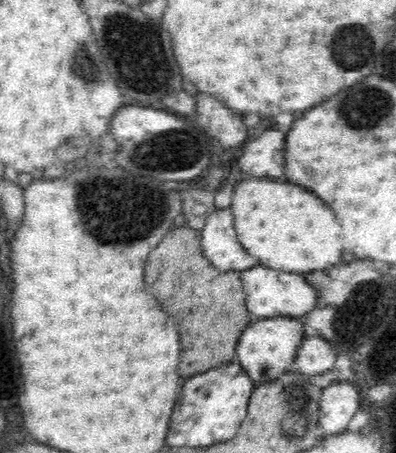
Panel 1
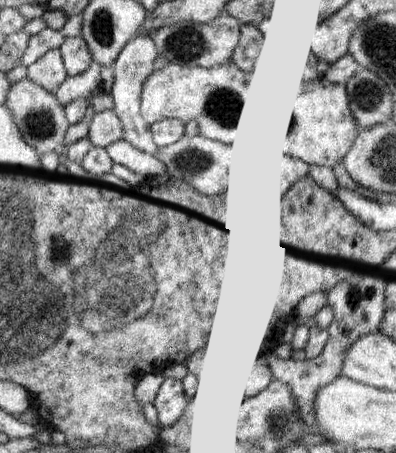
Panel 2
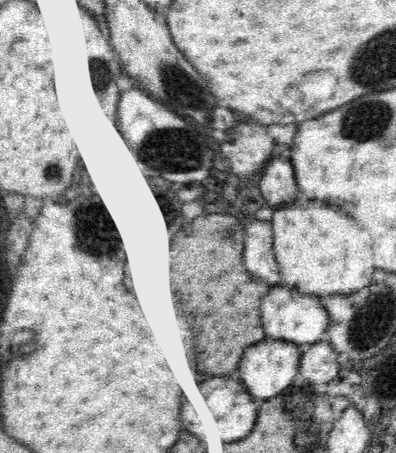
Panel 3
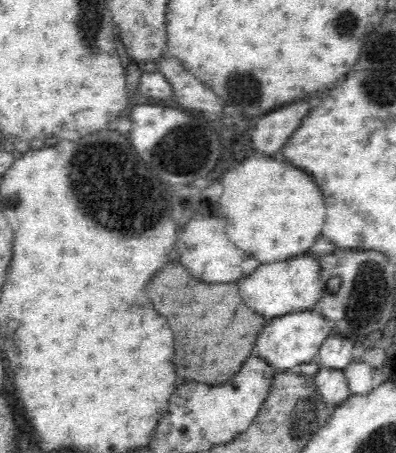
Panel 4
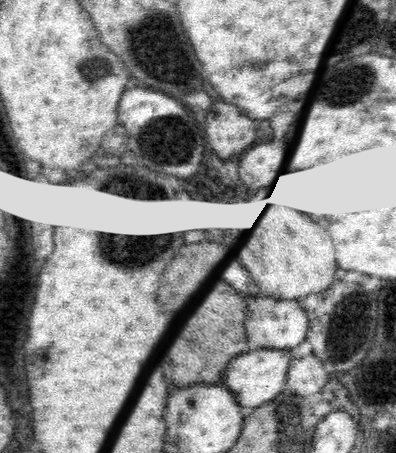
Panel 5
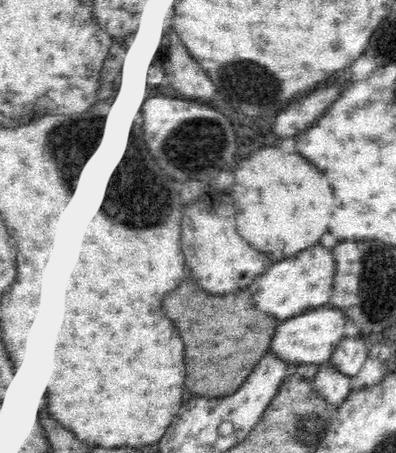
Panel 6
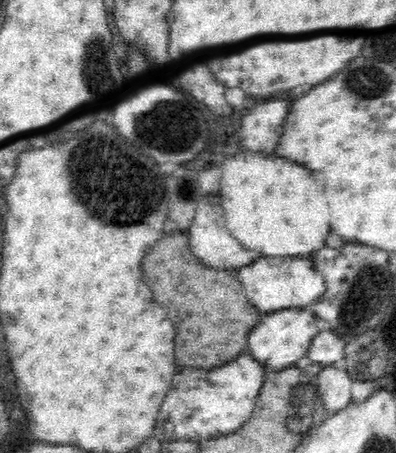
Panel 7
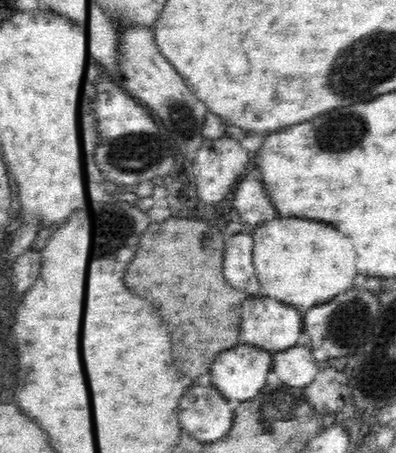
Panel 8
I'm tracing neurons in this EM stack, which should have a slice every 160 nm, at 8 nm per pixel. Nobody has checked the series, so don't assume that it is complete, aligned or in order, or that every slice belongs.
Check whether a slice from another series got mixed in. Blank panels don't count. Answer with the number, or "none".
2

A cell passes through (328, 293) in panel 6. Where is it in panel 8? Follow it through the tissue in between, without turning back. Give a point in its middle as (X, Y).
(275, 327)

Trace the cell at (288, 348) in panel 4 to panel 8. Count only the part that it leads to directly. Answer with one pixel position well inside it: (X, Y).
(239, 374)

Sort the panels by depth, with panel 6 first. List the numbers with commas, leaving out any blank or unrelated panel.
6, 4, 7, 1, 5, 3, 8

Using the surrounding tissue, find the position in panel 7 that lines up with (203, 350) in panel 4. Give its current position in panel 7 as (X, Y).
(200, 339)

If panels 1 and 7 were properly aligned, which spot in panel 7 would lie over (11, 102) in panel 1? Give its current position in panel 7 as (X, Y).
(24, 118)

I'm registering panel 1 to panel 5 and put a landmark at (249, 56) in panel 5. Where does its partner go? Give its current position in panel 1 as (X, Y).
(237, 62)

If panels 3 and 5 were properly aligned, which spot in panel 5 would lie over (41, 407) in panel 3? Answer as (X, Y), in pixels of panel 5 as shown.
(67, 419)

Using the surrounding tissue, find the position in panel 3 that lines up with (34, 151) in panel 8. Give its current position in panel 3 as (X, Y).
(2, 155)

